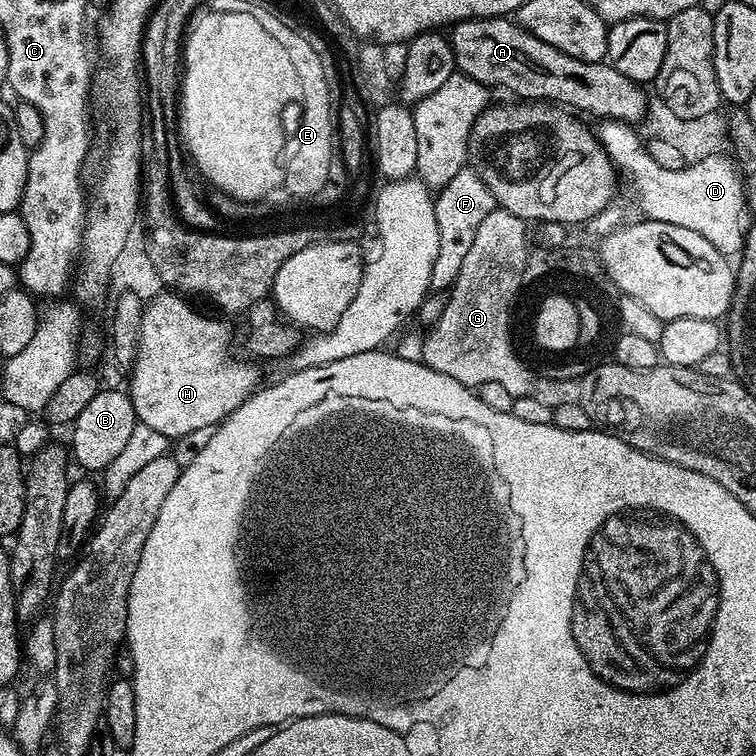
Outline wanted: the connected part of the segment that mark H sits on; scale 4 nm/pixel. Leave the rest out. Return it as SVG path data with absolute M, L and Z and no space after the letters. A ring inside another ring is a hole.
M168 290L145 303L140 322L140 345L130 369L130 395L137 421L159 430L166 438L188 436L203 428L215 429L235 408L242 406L261 383L255 363L236 359L233 353L233 329L228 329L220 320L211 320L195 312L187 303L191 304L183 295Z

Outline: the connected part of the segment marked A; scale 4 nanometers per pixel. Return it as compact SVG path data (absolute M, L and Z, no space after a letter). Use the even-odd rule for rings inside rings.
M507 16L453 24L450 39L459 71L492 90L505 88L521 101L551 102L580 114L593 112L599 118L621 120L633 126L639 125L639 120L648 112L648 96L644 93L647 91L626 78L626 74L618 74L607 62L595 64L570 58L570 54L554 50L554 46L542 42L542 38L536 38Z

